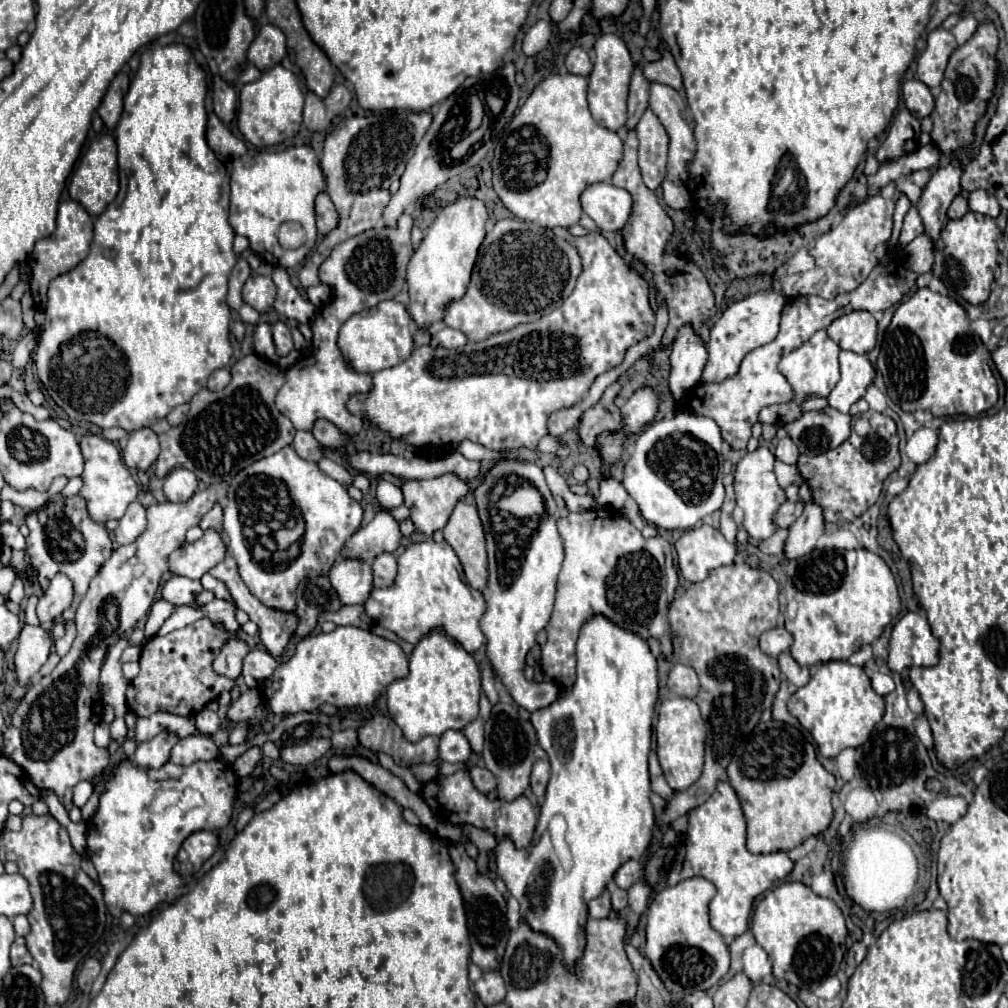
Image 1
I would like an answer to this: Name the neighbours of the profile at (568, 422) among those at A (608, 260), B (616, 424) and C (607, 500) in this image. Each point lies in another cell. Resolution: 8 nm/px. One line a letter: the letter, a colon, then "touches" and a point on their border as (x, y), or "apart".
A: touches (560, 409)
B: touches (581, 415)
C: apart

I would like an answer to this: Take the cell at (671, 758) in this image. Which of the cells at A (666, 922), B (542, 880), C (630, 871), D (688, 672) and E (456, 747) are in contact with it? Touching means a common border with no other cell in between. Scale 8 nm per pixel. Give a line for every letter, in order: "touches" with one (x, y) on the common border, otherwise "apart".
A: apart
B: touches (654, 726)
C: apart
D: touches (682, 696)
E: apart

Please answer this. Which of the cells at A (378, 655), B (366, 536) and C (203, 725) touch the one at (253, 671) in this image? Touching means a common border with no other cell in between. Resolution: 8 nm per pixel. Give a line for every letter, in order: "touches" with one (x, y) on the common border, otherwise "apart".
A: touches (269, 677)
B: apart
C: apart

